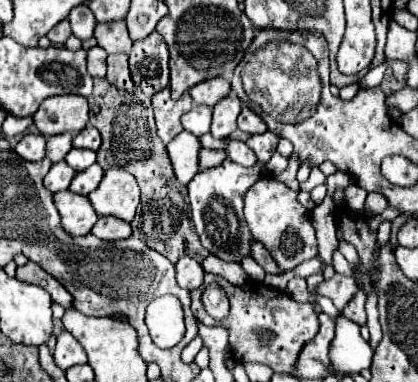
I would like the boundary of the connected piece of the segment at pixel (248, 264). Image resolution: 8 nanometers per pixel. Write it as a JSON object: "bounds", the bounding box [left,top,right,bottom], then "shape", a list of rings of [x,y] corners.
{"bounds":[241,256,265,280],"shape":[[[243,256],[243,260],[241,260],[241,266],[243,266],[243,270],[253,278],[253,280],[263,280],[265,278],[265,270],[249,256]]]}

